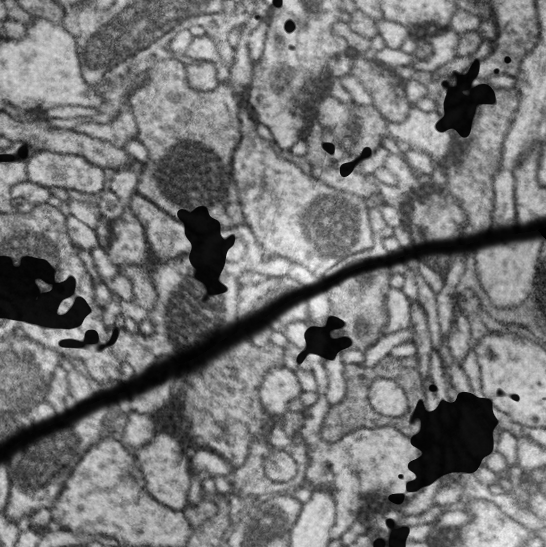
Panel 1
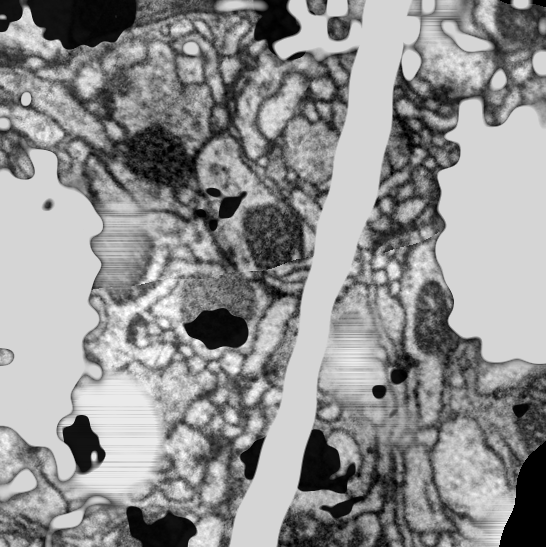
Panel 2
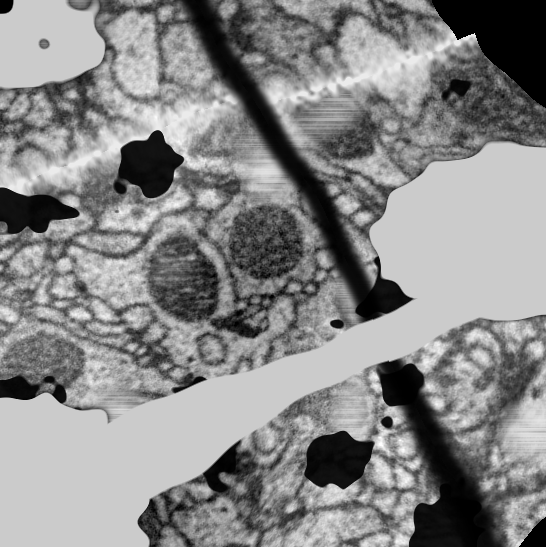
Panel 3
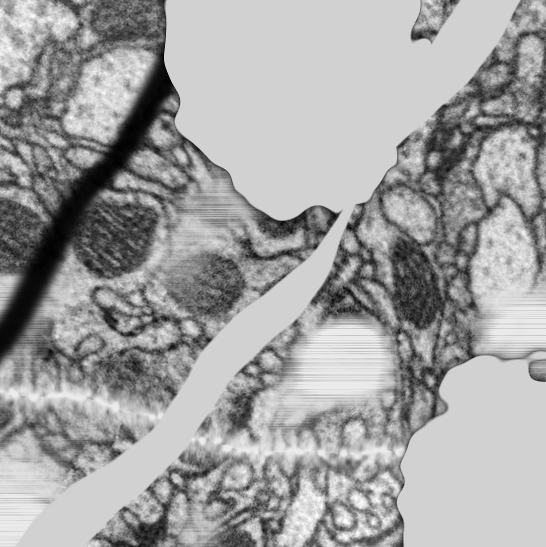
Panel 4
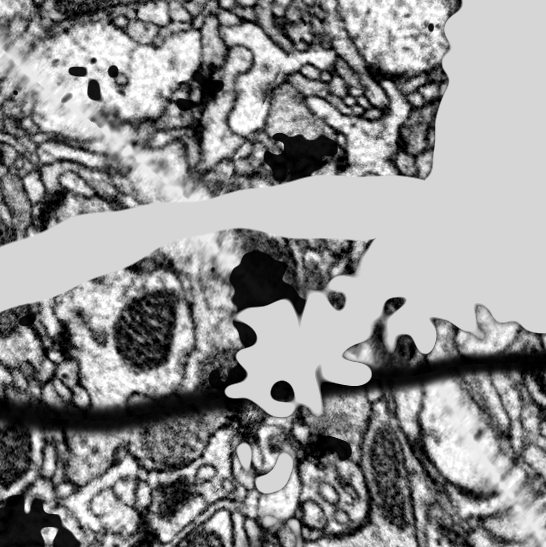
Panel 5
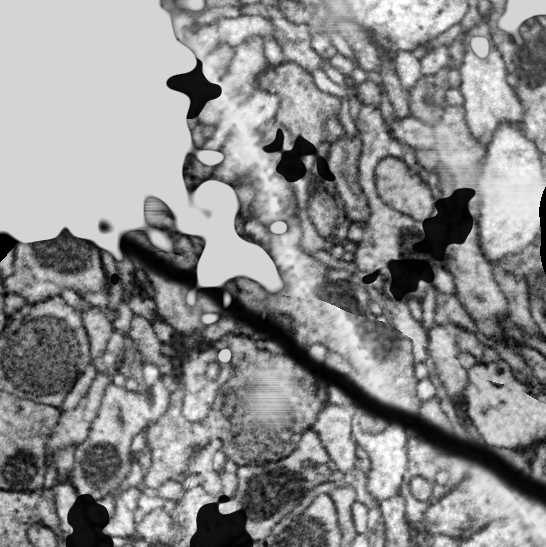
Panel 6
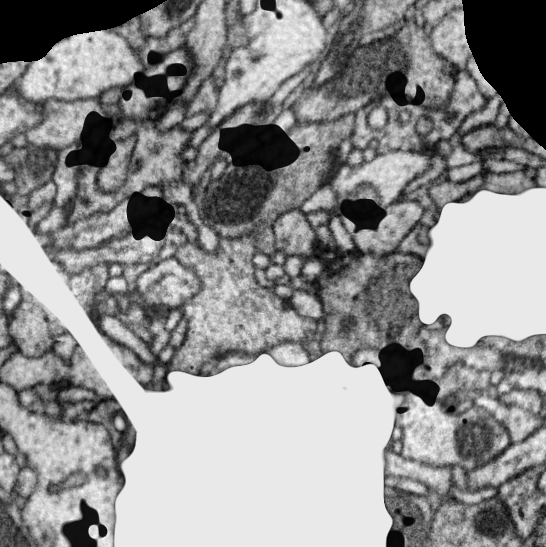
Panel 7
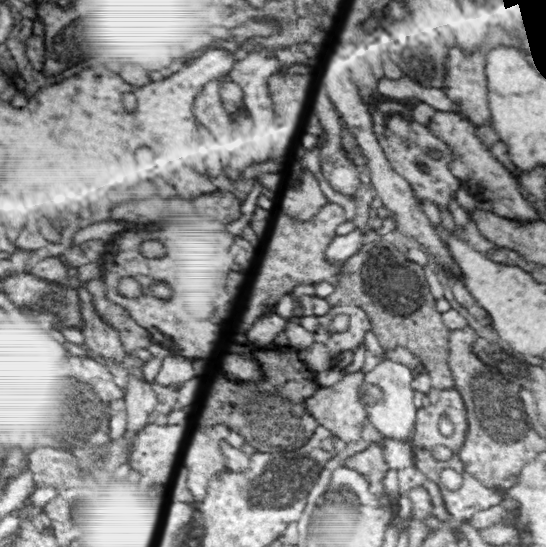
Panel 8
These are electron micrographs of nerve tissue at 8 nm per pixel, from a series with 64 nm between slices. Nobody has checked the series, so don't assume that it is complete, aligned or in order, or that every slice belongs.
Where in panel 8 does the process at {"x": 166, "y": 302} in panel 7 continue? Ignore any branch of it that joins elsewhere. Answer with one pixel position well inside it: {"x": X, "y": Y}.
{"x": 299, "y": 204}

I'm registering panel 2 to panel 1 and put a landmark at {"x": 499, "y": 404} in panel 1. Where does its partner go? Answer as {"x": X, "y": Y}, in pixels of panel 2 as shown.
{"x": 448, "y": 495}

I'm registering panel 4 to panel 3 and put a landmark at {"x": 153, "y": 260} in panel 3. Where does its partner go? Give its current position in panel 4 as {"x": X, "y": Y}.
{"x": 107, "y": 209}

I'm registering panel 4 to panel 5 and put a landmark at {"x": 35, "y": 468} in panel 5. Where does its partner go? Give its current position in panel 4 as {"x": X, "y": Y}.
{"x": 15, "y": 421}

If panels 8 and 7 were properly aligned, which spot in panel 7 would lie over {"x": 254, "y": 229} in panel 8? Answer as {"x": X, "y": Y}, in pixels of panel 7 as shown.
{"x": 199, "y": 360}

